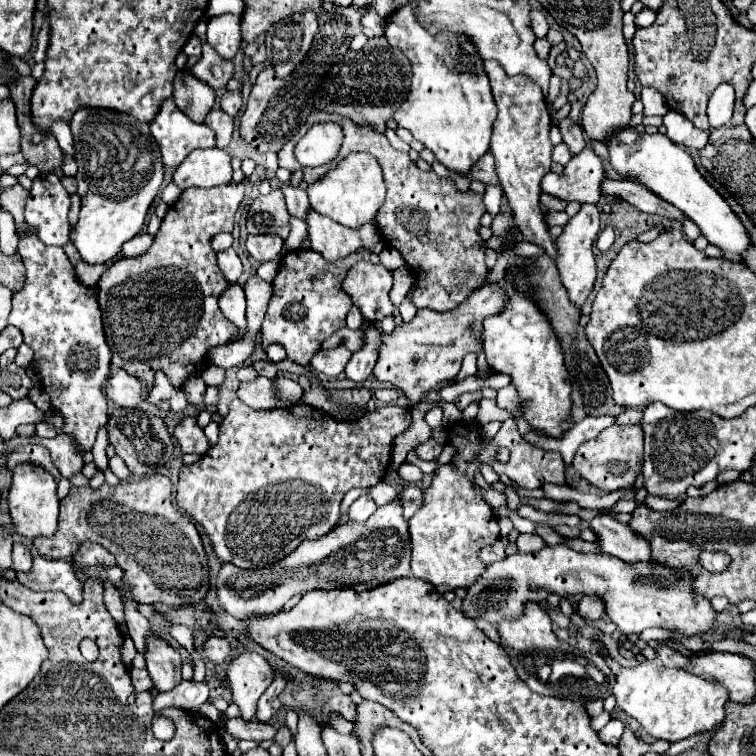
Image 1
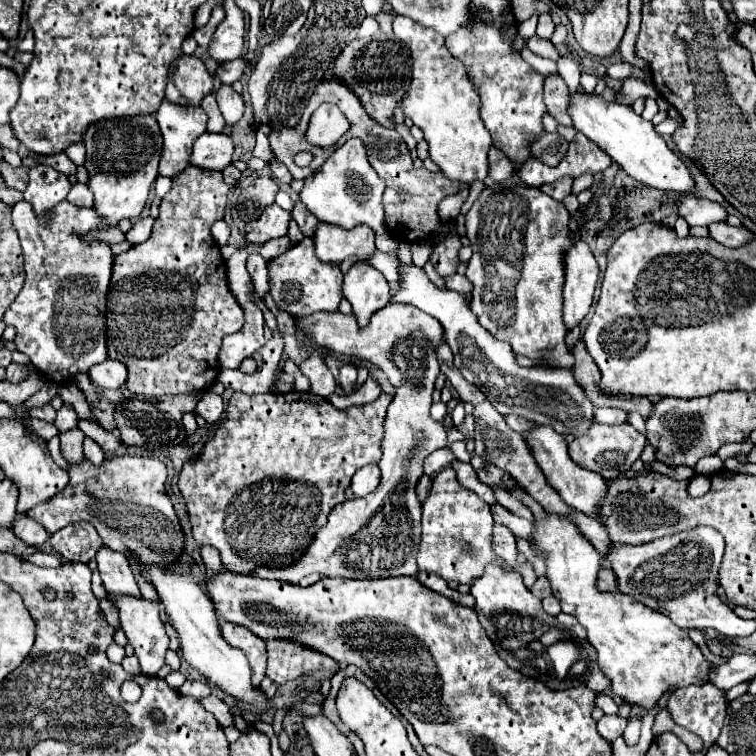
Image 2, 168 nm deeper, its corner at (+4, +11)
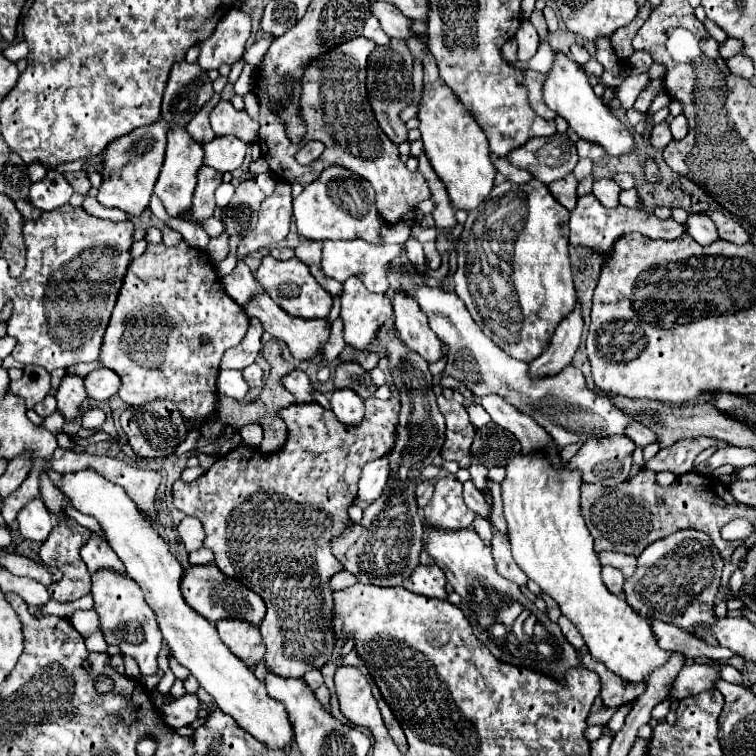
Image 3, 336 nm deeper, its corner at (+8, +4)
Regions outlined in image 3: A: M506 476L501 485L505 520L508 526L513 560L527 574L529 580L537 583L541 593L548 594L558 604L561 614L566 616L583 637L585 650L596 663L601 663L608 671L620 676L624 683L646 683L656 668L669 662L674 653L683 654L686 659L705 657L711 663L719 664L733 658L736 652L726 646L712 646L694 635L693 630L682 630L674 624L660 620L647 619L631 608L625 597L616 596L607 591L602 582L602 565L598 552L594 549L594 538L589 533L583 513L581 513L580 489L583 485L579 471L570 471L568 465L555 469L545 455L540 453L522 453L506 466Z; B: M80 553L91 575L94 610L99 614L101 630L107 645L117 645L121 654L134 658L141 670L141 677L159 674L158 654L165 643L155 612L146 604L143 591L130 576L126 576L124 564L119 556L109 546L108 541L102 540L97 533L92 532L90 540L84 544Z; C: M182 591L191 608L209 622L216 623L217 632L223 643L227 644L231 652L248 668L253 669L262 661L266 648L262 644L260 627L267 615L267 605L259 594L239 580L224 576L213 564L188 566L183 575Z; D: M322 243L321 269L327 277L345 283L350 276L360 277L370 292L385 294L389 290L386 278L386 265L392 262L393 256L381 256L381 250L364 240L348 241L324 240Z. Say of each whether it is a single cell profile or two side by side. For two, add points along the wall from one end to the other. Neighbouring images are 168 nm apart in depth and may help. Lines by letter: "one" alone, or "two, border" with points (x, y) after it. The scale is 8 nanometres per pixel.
A: two, border (650, 619), (651, 631), (658, 644), (674, 652)
B: two, border (124, 573), (100, 570), (91, 575)
C: two, border (216, 623), (221, 619), (230, 618), (248, 622), (259, 627)
D: one

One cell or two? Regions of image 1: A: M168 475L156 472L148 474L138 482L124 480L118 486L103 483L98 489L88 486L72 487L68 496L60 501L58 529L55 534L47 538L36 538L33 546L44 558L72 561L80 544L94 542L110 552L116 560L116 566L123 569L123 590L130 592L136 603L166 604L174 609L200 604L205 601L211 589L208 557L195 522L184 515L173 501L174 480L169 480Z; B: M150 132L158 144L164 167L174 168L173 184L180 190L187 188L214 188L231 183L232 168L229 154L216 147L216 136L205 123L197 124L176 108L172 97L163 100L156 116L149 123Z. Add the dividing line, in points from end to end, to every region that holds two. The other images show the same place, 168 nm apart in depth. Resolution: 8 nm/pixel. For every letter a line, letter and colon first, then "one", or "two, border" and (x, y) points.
A: one
B: two, border (215, 147), (194, 149), (174, 168)

